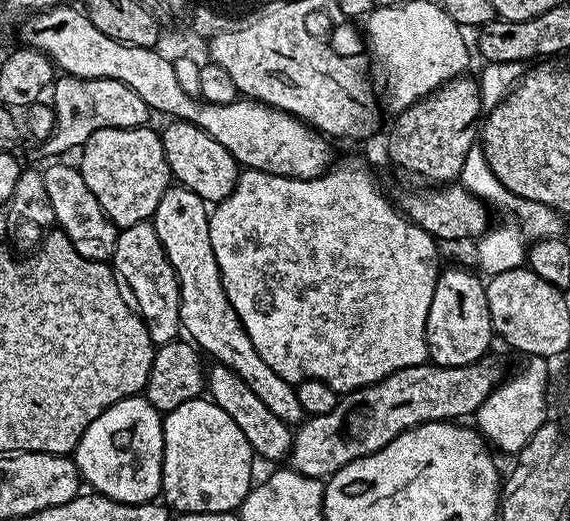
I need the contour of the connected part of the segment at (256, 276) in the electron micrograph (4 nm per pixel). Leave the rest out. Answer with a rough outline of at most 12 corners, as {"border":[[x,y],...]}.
{"border":[[365,166],[210,210],[257,355],[342,395],[428,360],[440,246]]}

